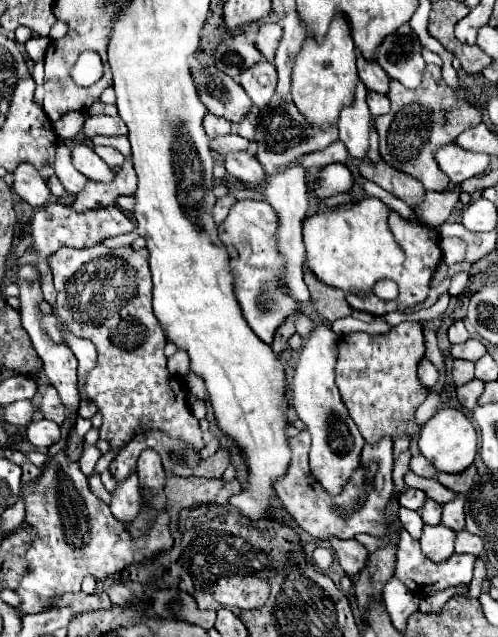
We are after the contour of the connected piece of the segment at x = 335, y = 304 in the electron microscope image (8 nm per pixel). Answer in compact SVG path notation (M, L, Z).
M306 271L304 279L306 279L306 285L312 295L312 301L304 311L306 315L320 315L328 323L332 323L332 321L348 317L352 313L352 309L348 307L348 303L344 299L344 291L318 281L312 271Z

